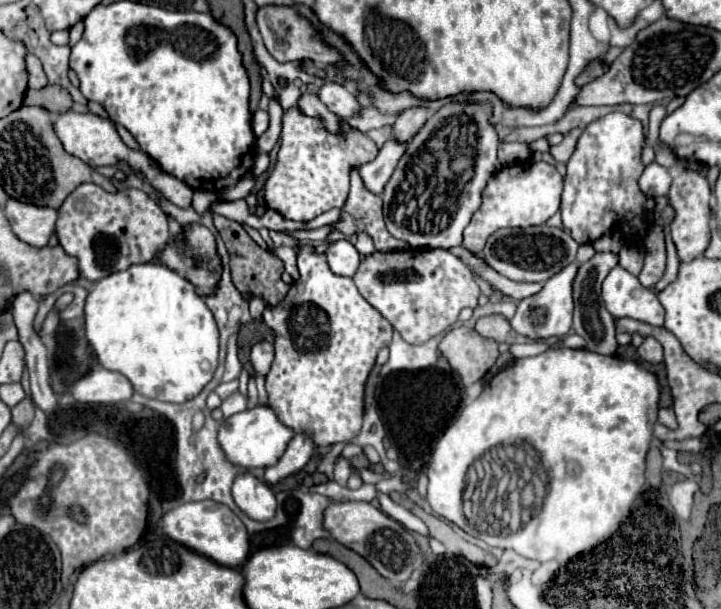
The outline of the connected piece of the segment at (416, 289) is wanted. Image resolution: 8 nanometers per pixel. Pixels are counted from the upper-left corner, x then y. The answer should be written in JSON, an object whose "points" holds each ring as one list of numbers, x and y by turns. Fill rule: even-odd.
{"points":[[417,249,417,251,395,251,395,253,371,253,361,257,359,269,353,275,359,293,375,307,399,335,419,345,435,335,451,329,463,307,477,307,479,285,467,265,445,249]]}

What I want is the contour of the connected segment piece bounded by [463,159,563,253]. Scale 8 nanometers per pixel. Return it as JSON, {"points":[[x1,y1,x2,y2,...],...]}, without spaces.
{"points":[[523,161,499,169,485,185,481,193,481,207,475,211,471,223,463,231,463,247,471,253,481,253,489,235,503,227,531,227,543,225,551,219,561,205,563,177,559,171,545,161]]}

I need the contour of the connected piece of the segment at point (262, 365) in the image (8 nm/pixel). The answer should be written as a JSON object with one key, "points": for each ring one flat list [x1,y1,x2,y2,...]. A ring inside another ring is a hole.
{"points":[[261,341,261,343,253,345,253,349,251,349,251,363,253,363,255,373,267,375,269,367,271,367,271,359,273,359,273,347,271,347,271,343]]}

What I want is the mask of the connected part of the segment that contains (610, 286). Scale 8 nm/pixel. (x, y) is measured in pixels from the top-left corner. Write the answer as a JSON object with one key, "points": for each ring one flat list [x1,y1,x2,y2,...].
{"points":[[619,265,603,281,603,301,615,319,631,317,653,327,663,327,665,309,657,295]]}

